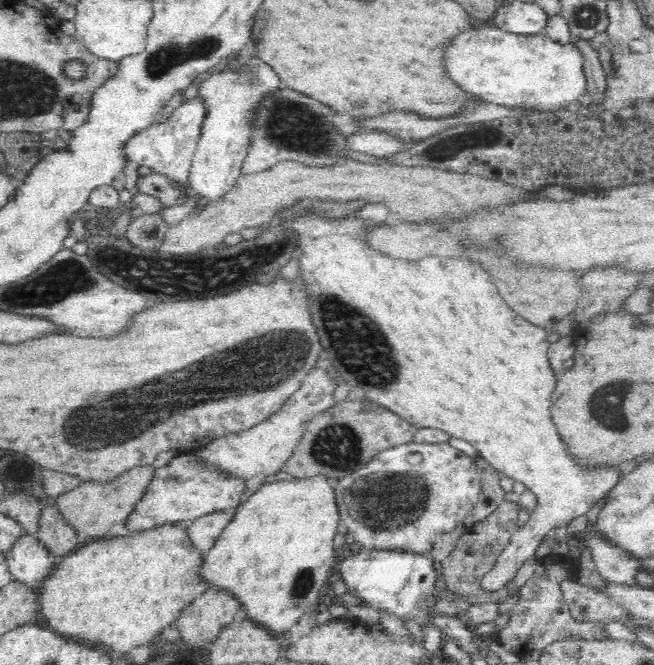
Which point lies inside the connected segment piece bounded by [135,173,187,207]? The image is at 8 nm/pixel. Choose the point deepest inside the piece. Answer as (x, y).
(157, 185)

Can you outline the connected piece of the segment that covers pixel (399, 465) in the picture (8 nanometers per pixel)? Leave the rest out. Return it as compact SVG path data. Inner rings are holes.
M408 441L376 453L364 468L337 479L334 488L341 521L348 527L353 541L368 551L400 551L429 554L444 534L462 526L477 505L483 489L475 460L450 446L448 441L428 444Z

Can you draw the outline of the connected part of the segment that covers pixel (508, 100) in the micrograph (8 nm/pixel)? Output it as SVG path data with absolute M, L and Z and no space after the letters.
M490 21L458 34L446 46L444 68L450 80L474 99L502 107L562 111L587 94L583 57L574 44L558 44L543 33L508 33Z

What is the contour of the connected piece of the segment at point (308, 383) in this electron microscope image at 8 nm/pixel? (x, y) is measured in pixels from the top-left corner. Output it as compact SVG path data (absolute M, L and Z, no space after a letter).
M312 368L312 372L304 378L302 386L280 407L280 410L250 430L244 429L242 432L232 432L216 438L209 442L206 448L202 447L198 451L199 456L207 464L219 466L226 472L243 478L254 478L258 474L277 476L306 432L307 422L316 414L336 404L334 390L337 386L338 381L332 378L327 370Z

